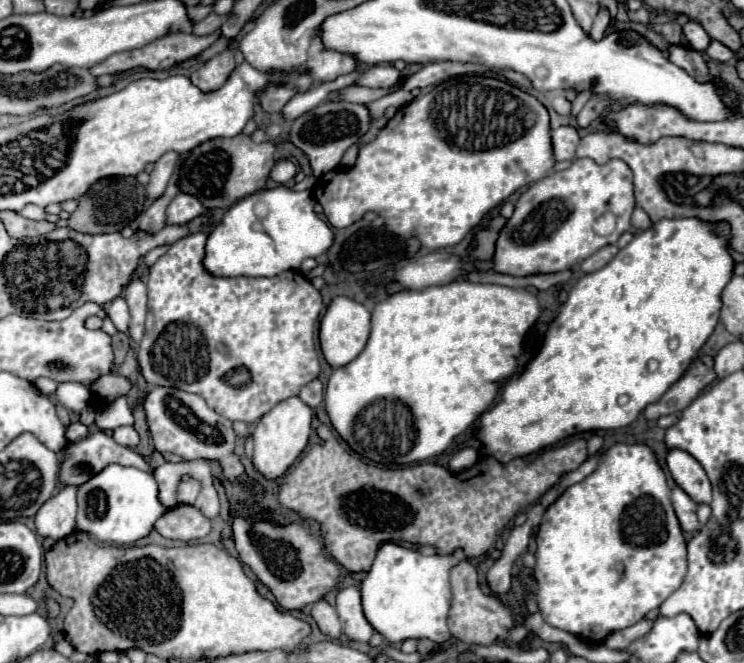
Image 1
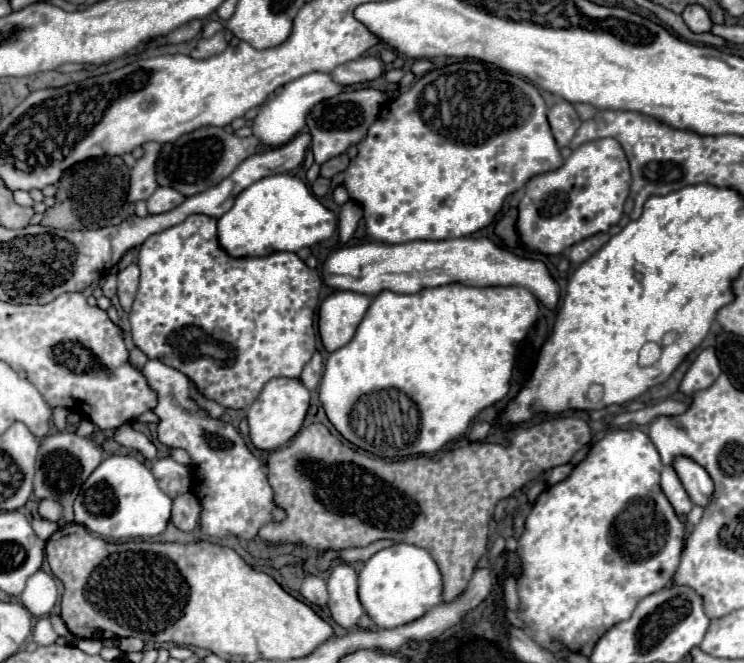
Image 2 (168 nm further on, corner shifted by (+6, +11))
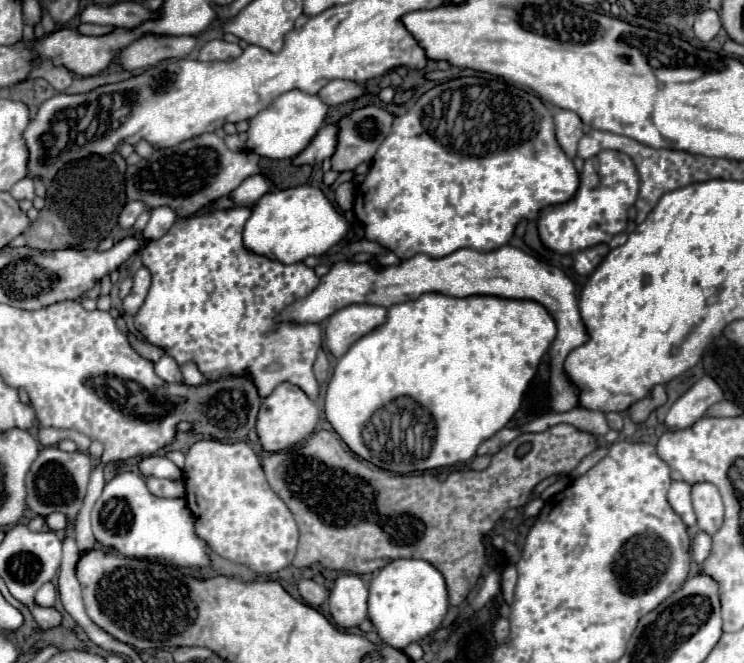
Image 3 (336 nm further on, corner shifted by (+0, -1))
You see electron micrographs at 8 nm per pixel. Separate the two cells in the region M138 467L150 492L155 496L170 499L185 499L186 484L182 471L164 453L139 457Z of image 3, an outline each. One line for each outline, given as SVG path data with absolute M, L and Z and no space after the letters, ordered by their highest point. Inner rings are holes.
M162 452L151 456L139 457L136 462L138 462L138 467L135 466L135 468L143 477L155 476L166 479L183 477L182 471Z
M155 476L145 477L150 492L155 496L170 499L185 499L186 484L183 477L178 479L157 478Z

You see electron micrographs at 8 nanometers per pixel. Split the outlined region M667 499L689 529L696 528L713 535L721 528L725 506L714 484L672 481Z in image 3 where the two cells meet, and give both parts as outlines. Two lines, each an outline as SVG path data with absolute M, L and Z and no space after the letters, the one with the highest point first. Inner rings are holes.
M672 481L667 493L668 503L680 516L689 529L696 528L697 518L691 500L691 484L682 481Z
M711 483L691 484L691 500L696 513L696 530L715 534L724 521L725 506L717 487Z

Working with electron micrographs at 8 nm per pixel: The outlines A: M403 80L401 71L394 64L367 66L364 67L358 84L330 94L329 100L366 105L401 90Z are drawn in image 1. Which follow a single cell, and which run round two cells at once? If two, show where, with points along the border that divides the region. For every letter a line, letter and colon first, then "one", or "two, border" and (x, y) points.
A: two, border (357, 84), (371, 87), (389, 87), (393, 84), (400, 84)

